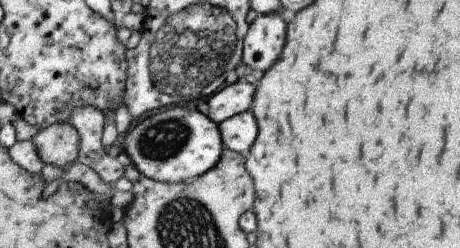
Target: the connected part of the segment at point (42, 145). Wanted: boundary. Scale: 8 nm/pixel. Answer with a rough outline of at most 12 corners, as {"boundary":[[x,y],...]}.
{"boundary":[[69,122],[41,129],[32,141],[44,164],[67,168],[80,136]]}

